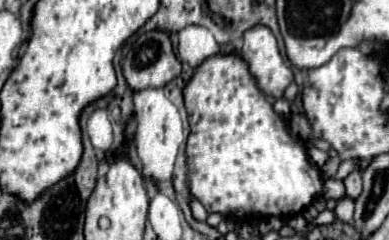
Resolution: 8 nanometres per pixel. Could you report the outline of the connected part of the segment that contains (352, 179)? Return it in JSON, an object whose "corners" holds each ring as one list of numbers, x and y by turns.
{"corners":[[353,171,347,179,345,179,345,189,347,189,347,197,357,199,363,191,363,179,361,179,361,171]]}

